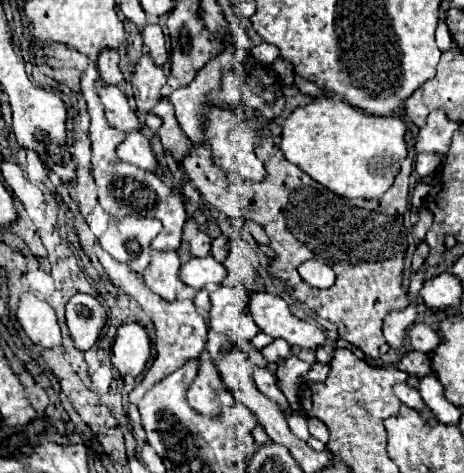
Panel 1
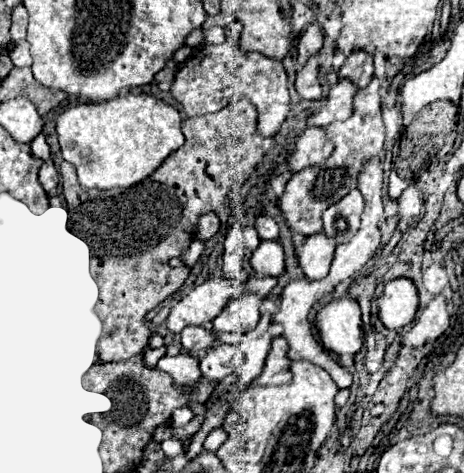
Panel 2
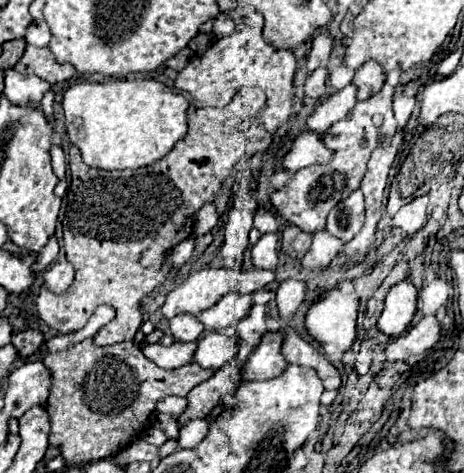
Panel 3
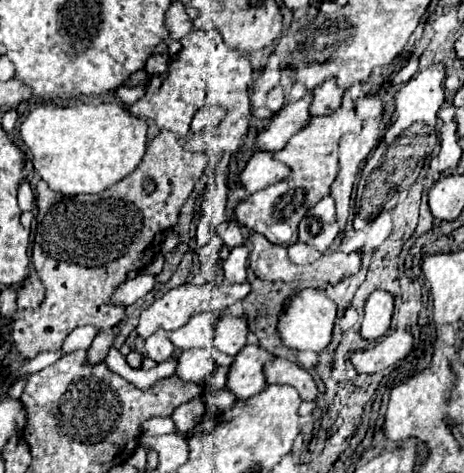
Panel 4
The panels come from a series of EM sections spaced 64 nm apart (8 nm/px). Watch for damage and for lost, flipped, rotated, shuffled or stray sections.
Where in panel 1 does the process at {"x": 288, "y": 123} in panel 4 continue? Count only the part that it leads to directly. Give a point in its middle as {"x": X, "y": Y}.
{"x": 120, "y": 115}

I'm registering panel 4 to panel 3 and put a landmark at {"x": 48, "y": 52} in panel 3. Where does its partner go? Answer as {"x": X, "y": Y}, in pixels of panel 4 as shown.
{"x": 9, "y": 81}

